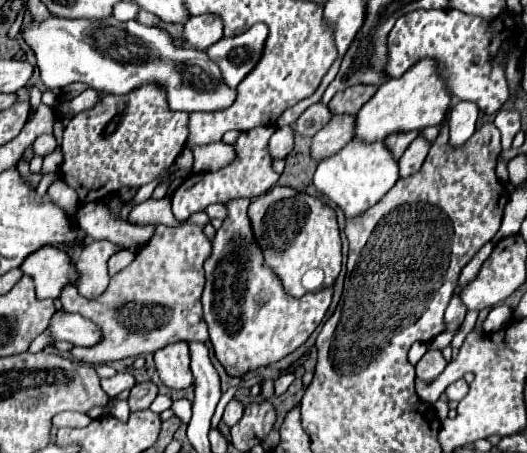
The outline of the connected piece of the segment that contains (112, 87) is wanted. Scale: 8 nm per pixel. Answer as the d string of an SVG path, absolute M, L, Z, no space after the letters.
M49 16L43 22L31 20L23 28L23 40L35 52L37 68L41 72L41 80L47 88L61 88L71 82L85 82L95 90L105 90L111 94L129 94L137 86L145 82L157 82L167 88L169 106L179 112L217 112L229 108L235 102L235 88L229 88L223 82L219 66L215 66L205 52L193 48L175 48L171 44L171 36L163 28L143 26L137 20L119 22L113 16L107 20L67 20L59 16Z

